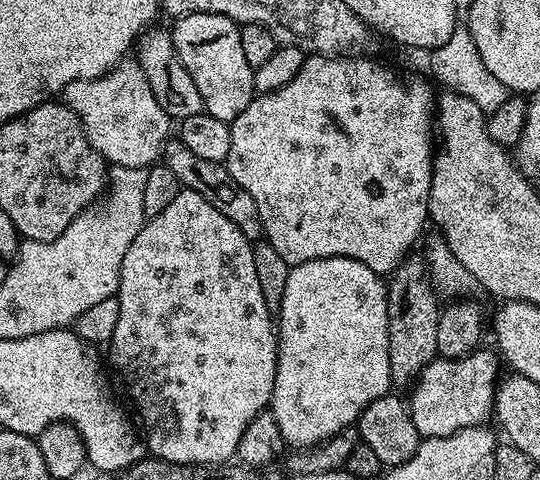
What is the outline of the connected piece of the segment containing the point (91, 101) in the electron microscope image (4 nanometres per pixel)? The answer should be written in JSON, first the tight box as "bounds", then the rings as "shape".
{"bounds":[61,61,172,169],"shape":[[[123,61],[95,79],[72,81],[62,90],[61,98],[72,109],[72,113],[80,117],[82,132],[88,137],[92,149],[100,152],[107,164],[149,169],[163,158],[164,148],[172,135],[172,121],[164,113],[164,109],[160,109],[160,101],[156,101],[152,85],[148,85],[148,77],[144,77],[144,69],[138,62]]]}

